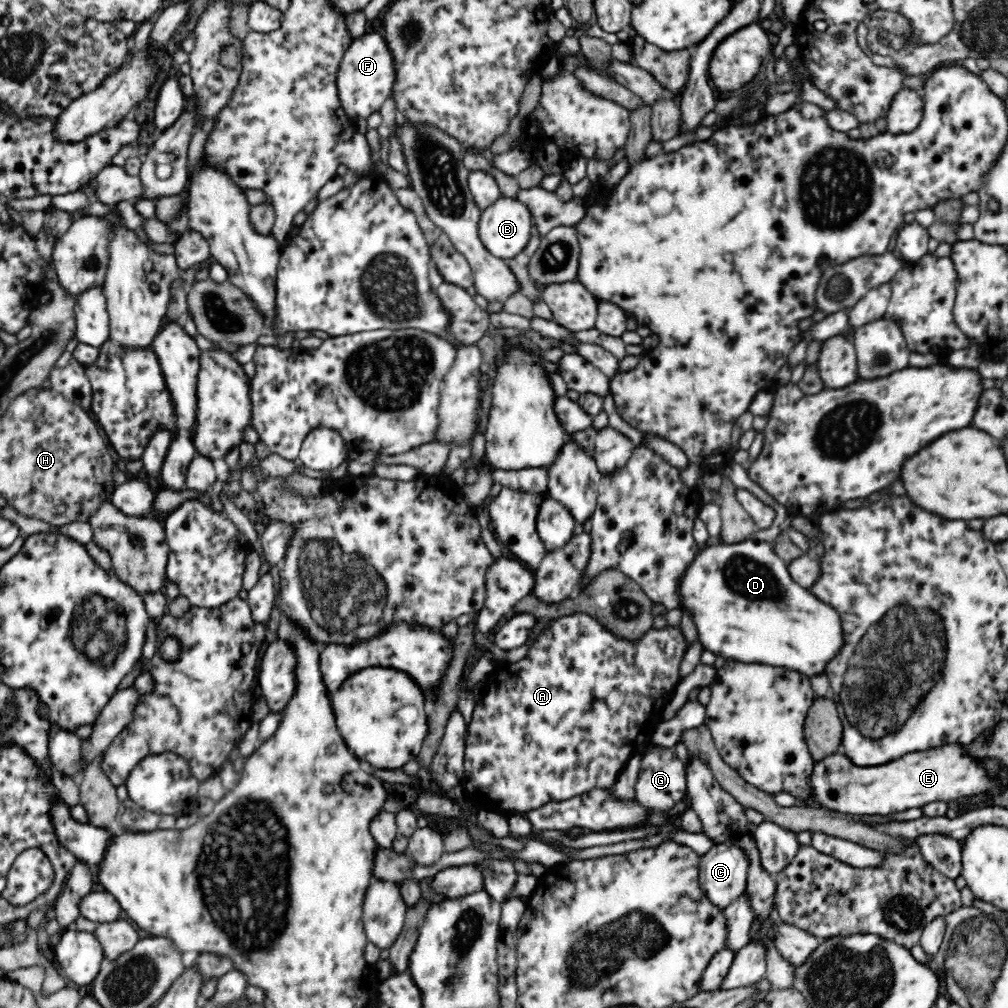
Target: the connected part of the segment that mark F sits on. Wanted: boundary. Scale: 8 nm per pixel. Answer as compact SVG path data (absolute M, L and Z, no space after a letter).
M375 32L366 33L360 38L353 39L349 49L344 53L336 79L338 97L342 103L344 114L349 120L367 118L378 112L386 99L390 97L396 74L392 53L386 47L384 36Z

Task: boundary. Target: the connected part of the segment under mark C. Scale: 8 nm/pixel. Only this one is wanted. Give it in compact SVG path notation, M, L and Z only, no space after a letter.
M720 843L700 855L698 883L711 904L726 909L745 892L748 857L736 845Z

